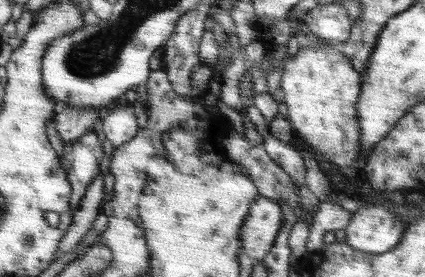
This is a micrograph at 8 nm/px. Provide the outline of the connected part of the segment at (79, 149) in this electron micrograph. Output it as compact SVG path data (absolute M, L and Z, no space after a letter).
M96 132L82 135L74 142L64 142L64 151L59 155L59 161L72 187L70 209L73 214L79 209L80 201L93 178L100 174L103 156L103 146Z

